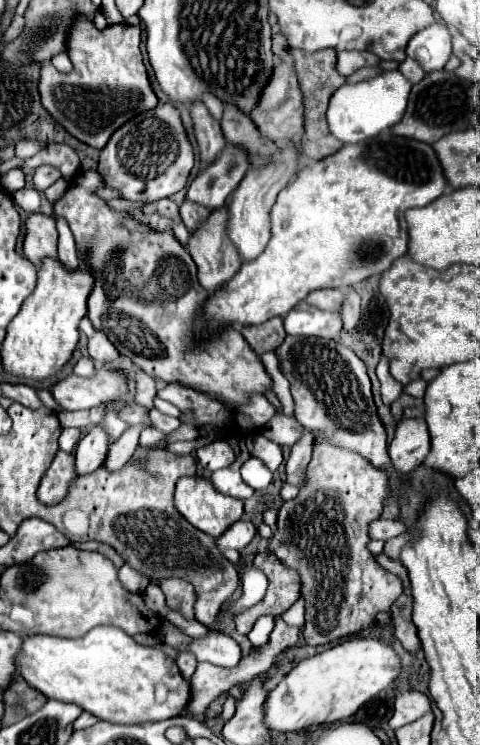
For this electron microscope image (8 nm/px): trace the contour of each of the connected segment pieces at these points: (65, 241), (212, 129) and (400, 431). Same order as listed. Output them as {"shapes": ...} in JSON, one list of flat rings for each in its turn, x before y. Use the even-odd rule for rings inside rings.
{"shapes":[[[64,218,56,220,56,228,60,232,60,240,58,240,58,258,64,262,64,266,68,268,76,268,78,266,78,248,76,248,76,240,68,228,68,222]],[[194,102,190,114,194,120,194,134,200,146,200,158,204,158,204,164,210,164,226,144,226,138,220,130,220,122,212,118,204,102]],[[402,418,396,426,394,440,390,442,392,466,398,474,410,474,420,466,430,452,430,438,424,418]]]}

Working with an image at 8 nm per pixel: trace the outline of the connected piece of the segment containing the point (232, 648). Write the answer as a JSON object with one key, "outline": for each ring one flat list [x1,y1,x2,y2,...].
{"outline":[[210,632,206,638,196,638,190,646,180,646,180,652,190,650,198,662,212,662,216,666,232,668,240,662,240,646,234,638,222,632]]}

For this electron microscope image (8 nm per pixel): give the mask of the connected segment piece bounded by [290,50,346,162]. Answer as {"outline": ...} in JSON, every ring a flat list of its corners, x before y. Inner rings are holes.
{"outline":[[290,50,290,54,294,56,294,62,296,62,296,72,298,72,300,88,304,92,304,104,306,104,304,134,302,134,300,142,302,142,302,150,304,150,304,160,312,162,312,160,320,160,322,156,326,158,326,156,330,156,342,148,342,142,338,138,334,138,332,132,328,130,326,108,328,108,330,96,334,94,336,88,346,84,346,78,342,78,336,72,336,52,334,50,320,50,320,52]]}

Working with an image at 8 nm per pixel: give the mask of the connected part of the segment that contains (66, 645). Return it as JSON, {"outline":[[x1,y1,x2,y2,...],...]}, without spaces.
{"outline":[[96,626,80,638,28,636,16,660,22,678,62,702,74,702,100,720,116,724,144,724,180,716,190,702,190,682,180,674,174,658,160,648,142,646,114,626]]}

